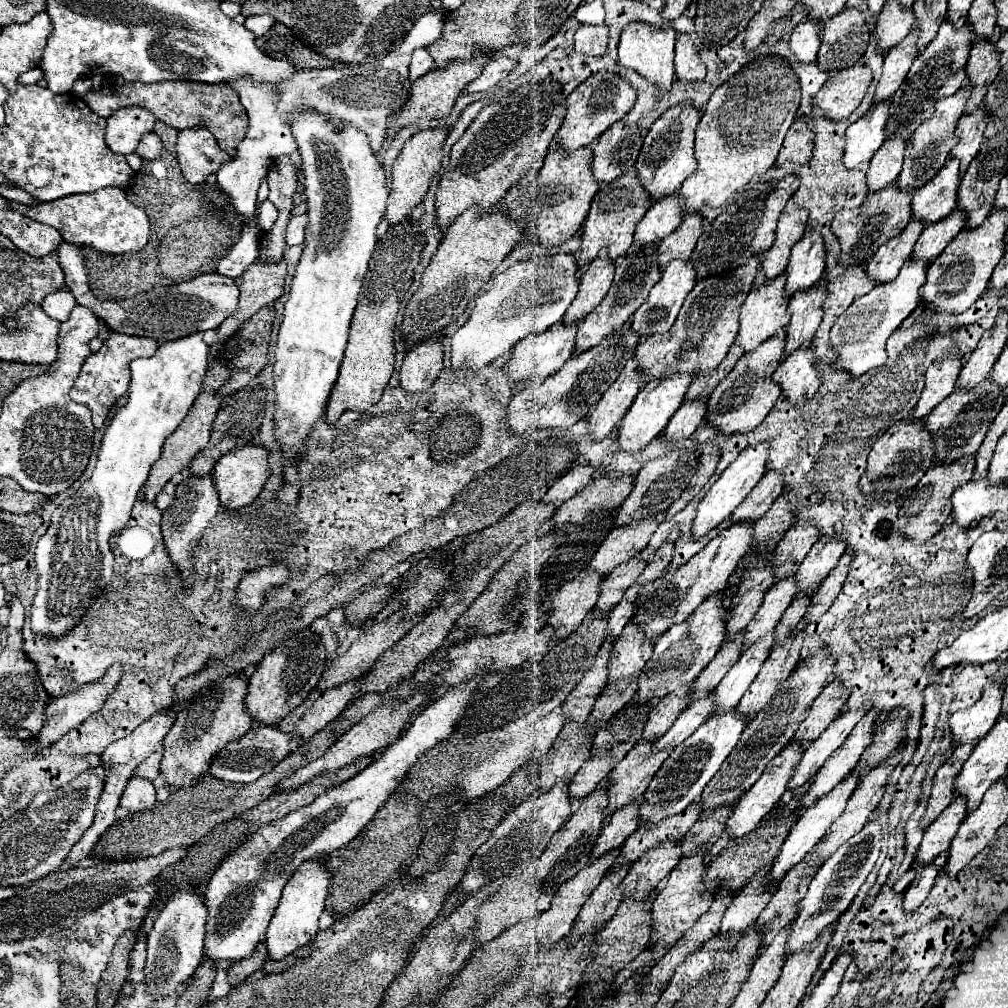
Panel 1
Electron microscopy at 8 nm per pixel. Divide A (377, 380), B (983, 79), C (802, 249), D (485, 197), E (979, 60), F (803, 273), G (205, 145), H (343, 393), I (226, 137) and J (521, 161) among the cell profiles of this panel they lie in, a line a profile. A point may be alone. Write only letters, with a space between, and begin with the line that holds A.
A H
B E
C F
D J
G
I

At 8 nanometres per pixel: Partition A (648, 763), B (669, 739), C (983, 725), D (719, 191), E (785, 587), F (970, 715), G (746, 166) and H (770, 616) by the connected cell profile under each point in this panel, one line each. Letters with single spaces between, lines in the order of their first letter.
A
B
C F
D G
E H

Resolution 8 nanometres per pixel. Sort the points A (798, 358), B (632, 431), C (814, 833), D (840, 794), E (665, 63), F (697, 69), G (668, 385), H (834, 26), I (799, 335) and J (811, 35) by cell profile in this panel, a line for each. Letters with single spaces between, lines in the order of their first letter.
A
B G
C D
E
F
H
I
J

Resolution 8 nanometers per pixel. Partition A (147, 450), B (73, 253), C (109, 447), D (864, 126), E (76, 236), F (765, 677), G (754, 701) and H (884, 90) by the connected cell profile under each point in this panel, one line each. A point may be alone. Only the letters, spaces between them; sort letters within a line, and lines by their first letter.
A C
B
D
E
F G
H

